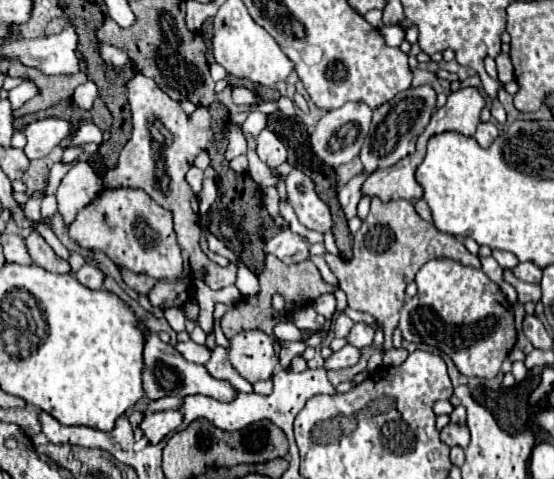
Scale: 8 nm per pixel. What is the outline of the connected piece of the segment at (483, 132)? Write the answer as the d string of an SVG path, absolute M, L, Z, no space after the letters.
M481 122L477 126L477 132L475 132L475 140L481 144L481 146L489 146L495 138L497 138L499 130L493 122Z

